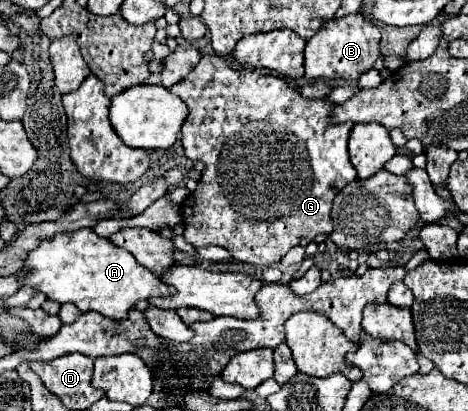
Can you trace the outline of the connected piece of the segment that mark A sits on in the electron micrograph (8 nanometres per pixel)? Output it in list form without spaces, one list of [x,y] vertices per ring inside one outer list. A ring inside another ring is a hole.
[[[81,228],[69,234],[55,234],[49,240],[43,240],[33,254],[27,256],[25,274],[21,284],[29,284],[39,292],[45,292],[47,298],[61,304],[73,302],[81,312],[99,312],[107,318],[123,320],[129,316],[129,310],[139,300],[149,300],[153,296],[173,296],[173,286],[161,282],[157,274],[141,266],[133,254],[113,246],[109,238],[97,236],[91,228]]]

